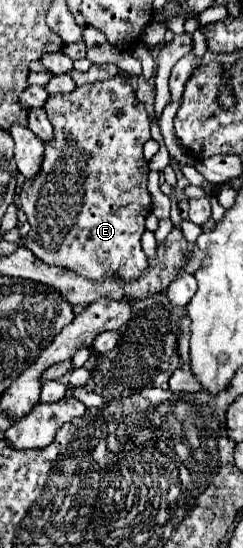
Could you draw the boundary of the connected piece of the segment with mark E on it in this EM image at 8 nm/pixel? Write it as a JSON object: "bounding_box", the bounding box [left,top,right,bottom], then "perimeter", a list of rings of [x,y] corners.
{"bounding_box":[20,76,152,280],"perimeter":[[[112,76],[104,82],[78,86],[74,92],[68,94],[54,94],[52,98],[46,100],[44,110],[48,112],[48,118],[54,126],[54,138],[44,142],[44,164],[40,168],[40,176],[36,176],[36,180],[24,180],[22,184],[20,206],[26,212],[28,222],[32,226],[30,232],[26,234],[26,248],[30,248],[42,262],[70,268],[88,280],[104,280],[104,276],[120,276],[120,280],[138,280],[148,270],[148,258],[140,248],[140,236],[146,230],[144,220],[152,212],[152,194],[148,192],[148,160],[142,154],[142,144],[150,138],[150,116],[144,110],[144,104],[134,96],[128,78]]]}

